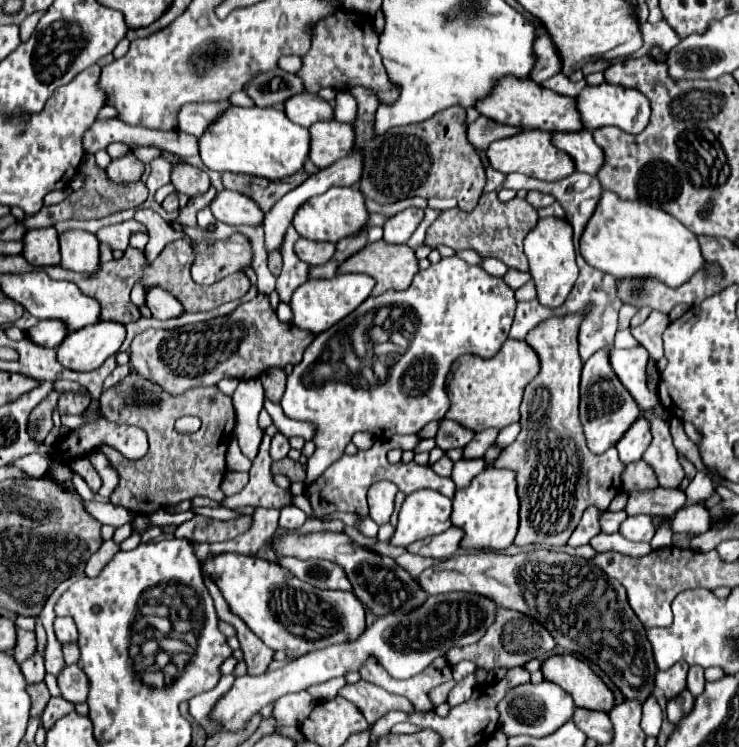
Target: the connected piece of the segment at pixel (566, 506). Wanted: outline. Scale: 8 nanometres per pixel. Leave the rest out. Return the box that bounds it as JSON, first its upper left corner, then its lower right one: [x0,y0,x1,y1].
[494,314,624,546]

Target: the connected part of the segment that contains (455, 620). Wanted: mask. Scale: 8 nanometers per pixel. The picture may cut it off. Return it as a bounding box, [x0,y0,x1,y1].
[212,592,498,730]

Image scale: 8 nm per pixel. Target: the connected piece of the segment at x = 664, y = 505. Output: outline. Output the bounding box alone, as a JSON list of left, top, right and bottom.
[626,488,686,516]

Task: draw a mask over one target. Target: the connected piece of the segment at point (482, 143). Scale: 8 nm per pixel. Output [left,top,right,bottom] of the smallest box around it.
[468,116,524,150]

